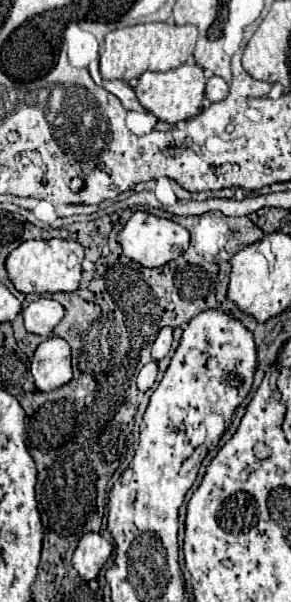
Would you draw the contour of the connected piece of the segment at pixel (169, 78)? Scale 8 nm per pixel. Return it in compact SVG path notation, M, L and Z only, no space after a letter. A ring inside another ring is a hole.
M182 64L168 72L144 72L134 90L136 90L140 104L148 112L156 114L158 120L176 124L176 122L196 116L200 112L202 100L204 100L204 88L206 88L204 70L198 64Z

